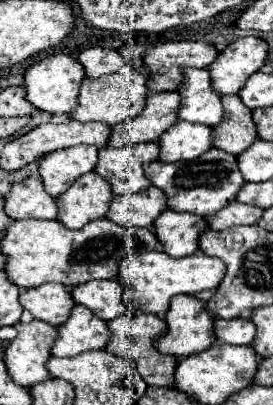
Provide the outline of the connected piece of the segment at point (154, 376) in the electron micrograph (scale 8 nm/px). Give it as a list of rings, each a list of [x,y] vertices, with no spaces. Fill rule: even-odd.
[[[129,309],[123,317],[111,319],[109,323],[111,329],[111,341],[105,345],[105,351],[111,355],[119,355],[125,357],[129,361],[135,361],[137,371],[141,373],[143,381],[147,385],[157,385],[157,387],[173,387],[173,373],[175,373],[175,365],[177,359],[171,355],[163,355],[155,349],[155,337],[159,337],[165,331],[165,323],[161,317],[157,315],[147,315],[147,313],[139,313]]]

